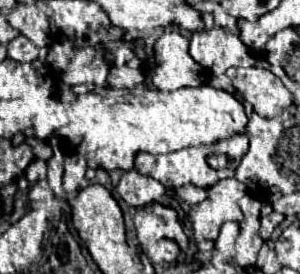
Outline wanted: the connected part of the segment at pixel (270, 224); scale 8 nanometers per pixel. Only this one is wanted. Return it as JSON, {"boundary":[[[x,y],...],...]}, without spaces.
{"boundary":[[[271,214],[261,218],[261,232],[259,232],[259,234],[261,234],[261,238],[263,238],[263,240],[269,240],[269,236],[271,236],[271,232],[273,232],[273,228],[277,226],[277,220],[275,220],[275,218],[277,218],[277,216],[271,216]]]}

